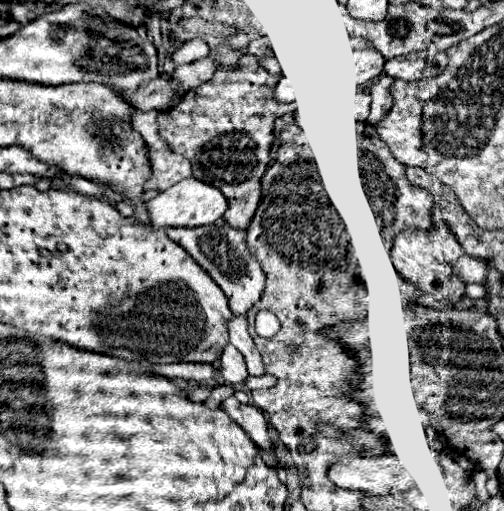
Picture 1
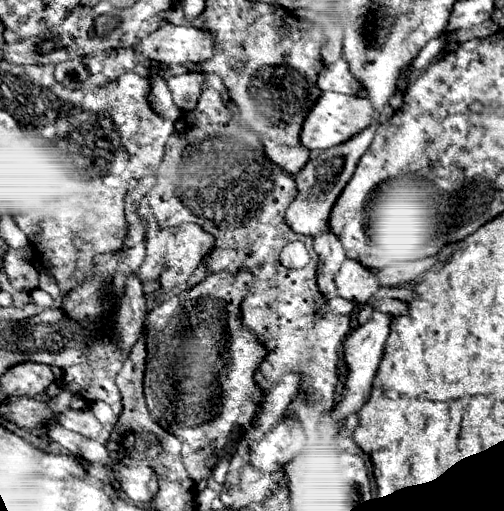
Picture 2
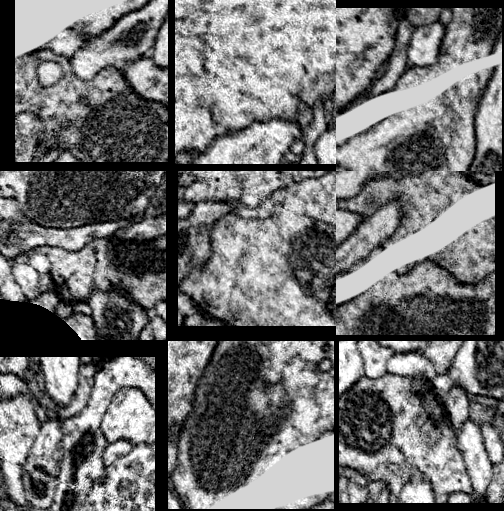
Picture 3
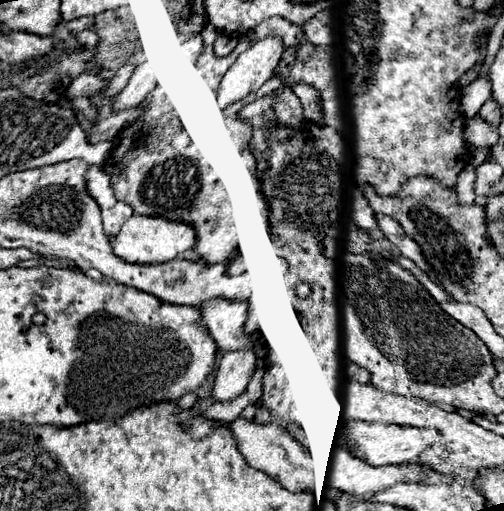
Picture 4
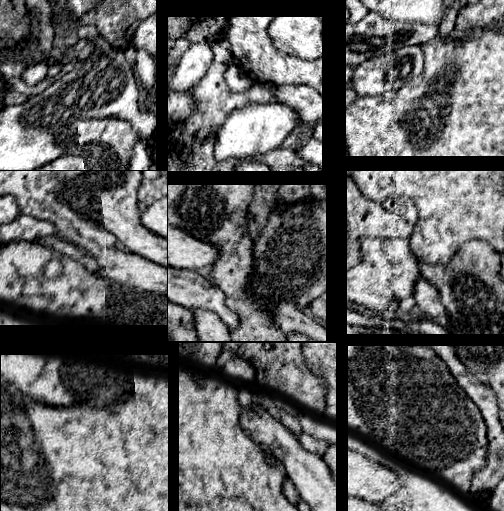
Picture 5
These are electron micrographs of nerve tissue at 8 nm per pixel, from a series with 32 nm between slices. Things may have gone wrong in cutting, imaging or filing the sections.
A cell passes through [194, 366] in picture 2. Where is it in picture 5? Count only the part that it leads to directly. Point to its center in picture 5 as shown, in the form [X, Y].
[393, 399]

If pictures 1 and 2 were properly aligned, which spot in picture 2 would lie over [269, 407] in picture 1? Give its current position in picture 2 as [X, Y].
[335, 340]

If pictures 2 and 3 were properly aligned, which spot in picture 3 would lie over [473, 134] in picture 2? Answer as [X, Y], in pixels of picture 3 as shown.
[296, 367]

